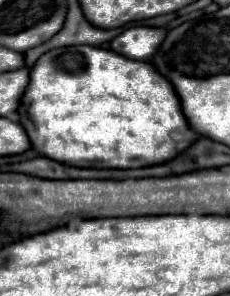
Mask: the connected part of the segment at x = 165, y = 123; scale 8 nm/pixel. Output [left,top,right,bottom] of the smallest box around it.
[17,46,197,168]

